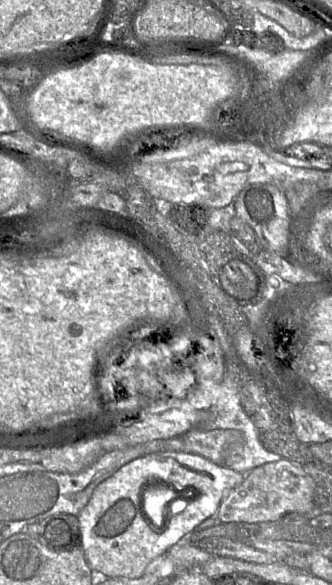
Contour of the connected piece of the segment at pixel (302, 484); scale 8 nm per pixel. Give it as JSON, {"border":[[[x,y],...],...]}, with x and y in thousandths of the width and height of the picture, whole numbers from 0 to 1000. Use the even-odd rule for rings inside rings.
{"border":[[[849,783],[771,798],[738,810],[729,827],[699,836],[663,860],[660,892],[780,894],[831,891],[867,877],[946,879],[949,824],[907,793]]]}

